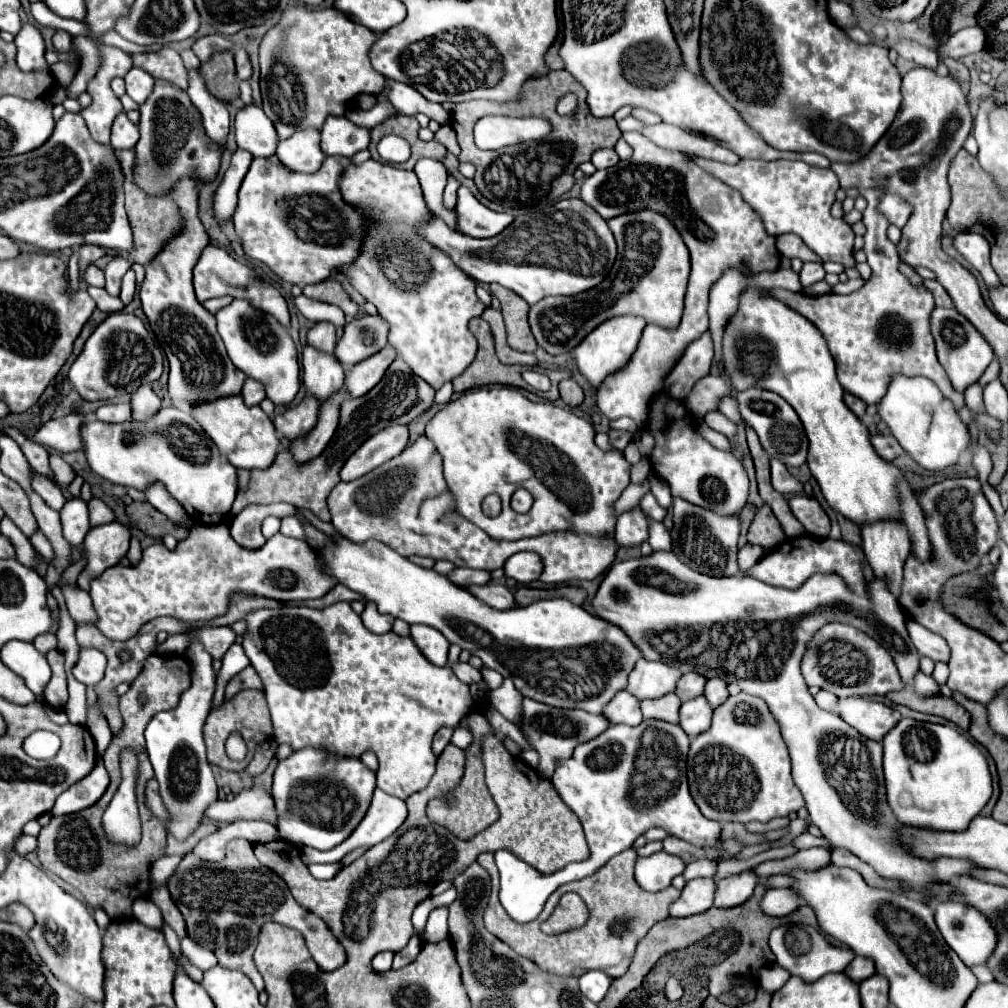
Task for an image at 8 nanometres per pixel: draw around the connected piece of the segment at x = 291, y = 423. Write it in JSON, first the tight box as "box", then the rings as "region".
{"box":[275,395,319,443],"region":[[[309,395],[297,407],[289,407],[285,413],[277,415],[275,429],[293,443],[297,437],[307,435],[315,427],[317,413],[319,413],[319,401],[311,399]]]}

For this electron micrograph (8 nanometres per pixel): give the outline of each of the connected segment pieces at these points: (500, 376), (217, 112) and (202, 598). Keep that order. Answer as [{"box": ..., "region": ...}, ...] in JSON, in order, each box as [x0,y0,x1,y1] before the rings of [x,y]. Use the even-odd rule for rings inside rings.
[{"box":[453,319,531,393],"region":[[[473,319],[469,323],[469,331],[477,337],[479,351],[477,351],[475,361],[459,377],[453,379],[455,393],[463,393],[467,389],[489,385],[489,383],[501,383],[501,385],[531,389],[521,377],[521,373],[525,371],[523,365],[503,365],[497,359],[495,339],[493,339],[493,333],[491,333],[491,327],[487,321]]]},{"box":[187,69,229,145],"region":[[[201,69],[187,71],[187,73],[189,73],[187,95],[191,97],[193,105],[201,111],[203,127],[205,127],[207,135],[213,141],[225,145],[227,133],[229,133],[229,113],[227,113],[225,103],[209,93],[209,89],[205,85],[205,79],[201,75]]]},{"box":[91,523,337,641],"region":[[[219,523],[215,527],[203,527],[193,525],[187,539],[179,541],[173,551],[169,551],[163,543],[155,543],[143,551],[143,559],[133,567],[121,567],[115,565],[103,575],[95,577],[91,581],[91,599],[97,613],[97,629],[113,639],[113,641],[127,641],[137,635],[137,631],[155,617],[175,617],[183,623],[207,623],[227,611],[227,603],[231,595],[243,593],[243,595],[259,595],[259,597],[271,597],[277,601],[305,601],[305,599],[319,599],[323,597],[331,587],[337,585],[335,579],[329,575],[323,575],[319,569],[319,557],[317,553],[299,539],[285,537],[281,533],[273,535],[263,547],[259,549],[245,549],[235,547],[233,537],[229,535],[229,527],[225,523]]]}]

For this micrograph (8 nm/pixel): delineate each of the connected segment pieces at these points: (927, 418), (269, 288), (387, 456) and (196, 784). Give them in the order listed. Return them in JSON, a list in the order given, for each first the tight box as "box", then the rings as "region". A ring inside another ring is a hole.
[{"box":[879,377,971,471],"region":[[[893,377],[887,395],[879,403],[879,415],[889,425],[899,445],[925,469],[941,471],[955,465],[971,445],[967,425],[959,419],[955,405],[943,397],[939,387],[923,377]]]},{"box":[193,245,291,329],"region":[[[207,245],[203,249],[203,253],[193,269],[193,285],[195,285],[195,295],[197,295],[199,303],[213,299],[213,297],[223,297],[223,295],[231,295],[233,299],[247,299],[247,301],[251,301],[251,305],[255,309],[259,309],[267,315],[273,315],[285,329],[291,327],[291,317],[289,317],[289,309],[287,309],[283,295],[271,283],[261,281],[253,269],[235,261],[227,251],[219,249],[215,245]]]},{"box":[339,425,409,481],"region":[[[391,425],[373,437],[369,437],[343,465],[339,477],[341,481],[353,481],[363,477],[365,473],[381,467],[399,455],[409,441],[409,431],[403,425]]]},{"box":[145,641,217,839],"region":[[[191,641],[187,653],[191,653],[191,661],[193,661],[191,687],[181,695],[181,703],[177,709],[167,713],[157,713],[145,729],[147,753],[155,769],[155,779],[159,781],[159,793],[165,801],[165,807],[173,815],[173,819],[167,821],[165,827],[177,839],[185,839],[189,833],[193,833],[193,829],[201,823],[207,805],[213,799],[217,799],[217,783],[213,779],[211,765],[205,755],[205,741],[203,741],[203,725],[211,711],[217,673],[213,671],[211,655],[203,649],[199,641]]]}]

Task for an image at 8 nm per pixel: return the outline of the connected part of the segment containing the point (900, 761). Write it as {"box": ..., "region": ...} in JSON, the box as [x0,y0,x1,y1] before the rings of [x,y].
{"box":[883,719,993,831],"region":[[[901,719],[883,737],[883,749],[887,801],[895,817],[905,825],[963,831],[993,795],[987,757],[953,727]]]}

